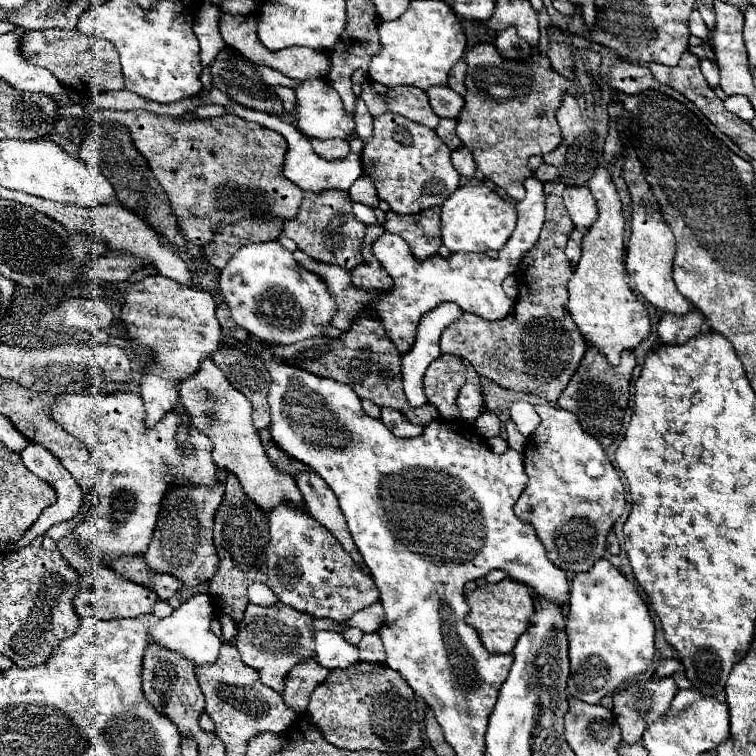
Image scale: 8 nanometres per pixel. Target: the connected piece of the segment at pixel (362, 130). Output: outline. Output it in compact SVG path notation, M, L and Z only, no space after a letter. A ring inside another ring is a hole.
M357 99L357 109L355 109L355 131L361 137L361 141L371 141L373 137L373 117L369 115L361 99Z

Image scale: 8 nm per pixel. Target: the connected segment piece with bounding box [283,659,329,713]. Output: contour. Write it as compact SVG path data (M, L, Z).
M315 659L291 669L283 691L283 701L287 703L287 707L291 707L297 713L303 713L307 709L309 695L315 691L319 683L327 679L327 673L329 669L321 667Z

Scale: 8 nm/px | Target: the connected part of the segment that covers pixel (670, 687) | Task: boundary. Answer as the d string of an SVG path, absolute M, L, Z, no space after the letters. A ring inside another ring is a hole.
M663 677L663 679L649 679L649 681L639 681L631 687L627 687L625 691L617 693L613 697L613 715L615 715L615 721L617 725L621 727L621 735L623 735L623 741L627 745L633 745L633 743L639 743L647 725L655 723L657 719L661 719L669 705L671 705L671 699L675 697L677 693L677 685L673 683L673 677Z

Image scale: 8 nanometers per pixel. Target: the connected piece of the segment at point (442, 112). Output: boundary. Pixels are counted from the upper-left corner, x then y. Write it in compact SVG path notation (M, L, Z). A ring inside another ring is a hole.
M431 87L431 89L427 89L427 97L429 97L433 111L439 117L457 119L463 109L463 97L459 97L449 87Z

